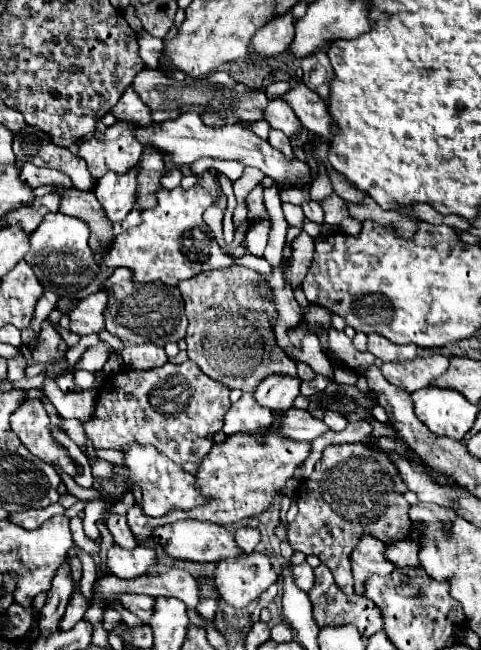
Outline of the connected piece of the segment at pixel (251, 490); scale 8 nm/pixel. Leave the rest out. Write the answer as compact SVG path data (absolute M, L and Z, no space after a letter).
M275 421L271 425L271 429L267 429L263 443L255 441L247 433L243 435L243 439L239 443L239 433L237 433L237 435L229 435L223 443L213 445L209 455L201 461L199 473L197 473L197 485L201 487L201 493L213 497L213 501L207 503L205 507L195 507L189 511L171 511L159 519L145 517L145 513L141 513L141 505L133 505L133 509L129 509L129 513L127 513L127 523L133 531L133 535L137 539L149 539L153 527L173 523L179 519L201 519L201 521L211 521L211 523L223 525L223 523L237 523L241 519L257 517L263 511L267 511L269 505L273 503L273 499L285 487L285 483L293 477L295 469L311 453L311 443L307 443L307 441L297 443L293 439L281 437L279 427L281 427L279 421Z

